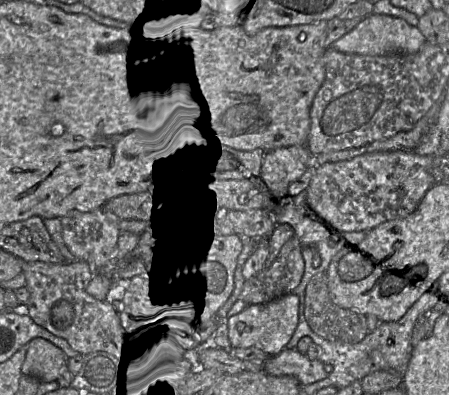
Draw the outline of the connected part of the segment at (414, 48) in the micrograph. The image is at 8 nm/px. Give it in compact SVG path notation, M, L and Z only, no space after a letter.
M370 14L364 17L350 32L330 45L330 49L345 53L380 56L390 53L414 54L425 44L425 37L417 28L401 18Z

